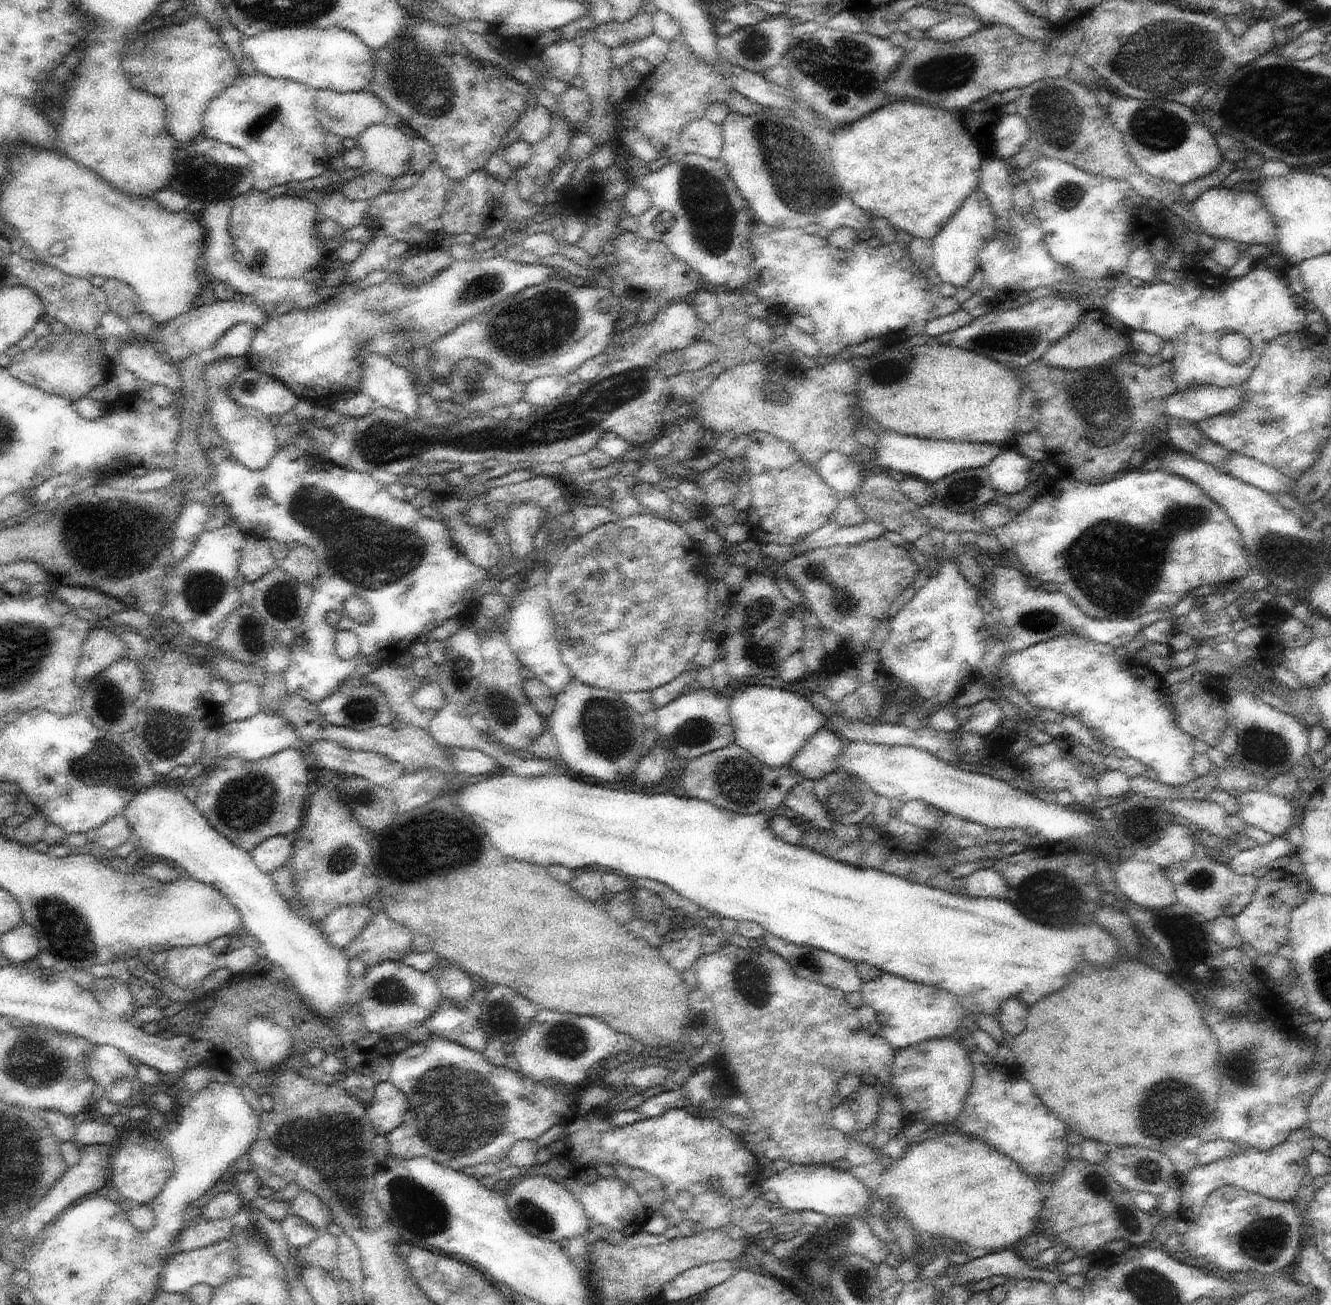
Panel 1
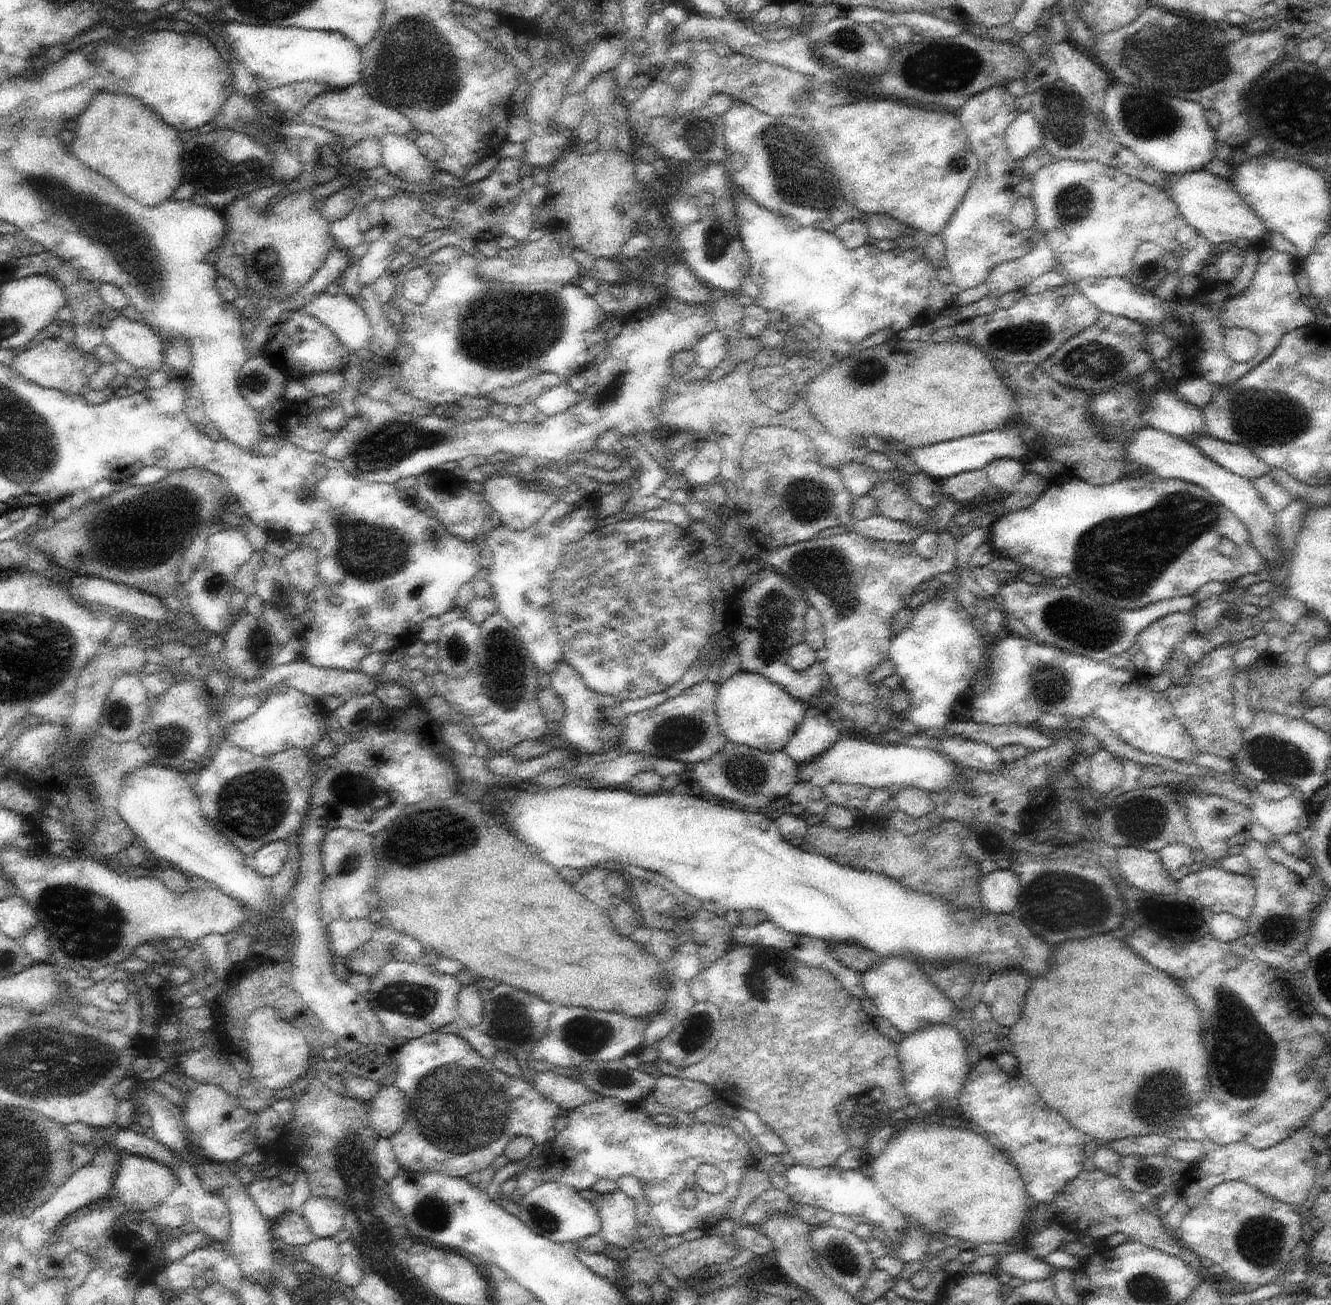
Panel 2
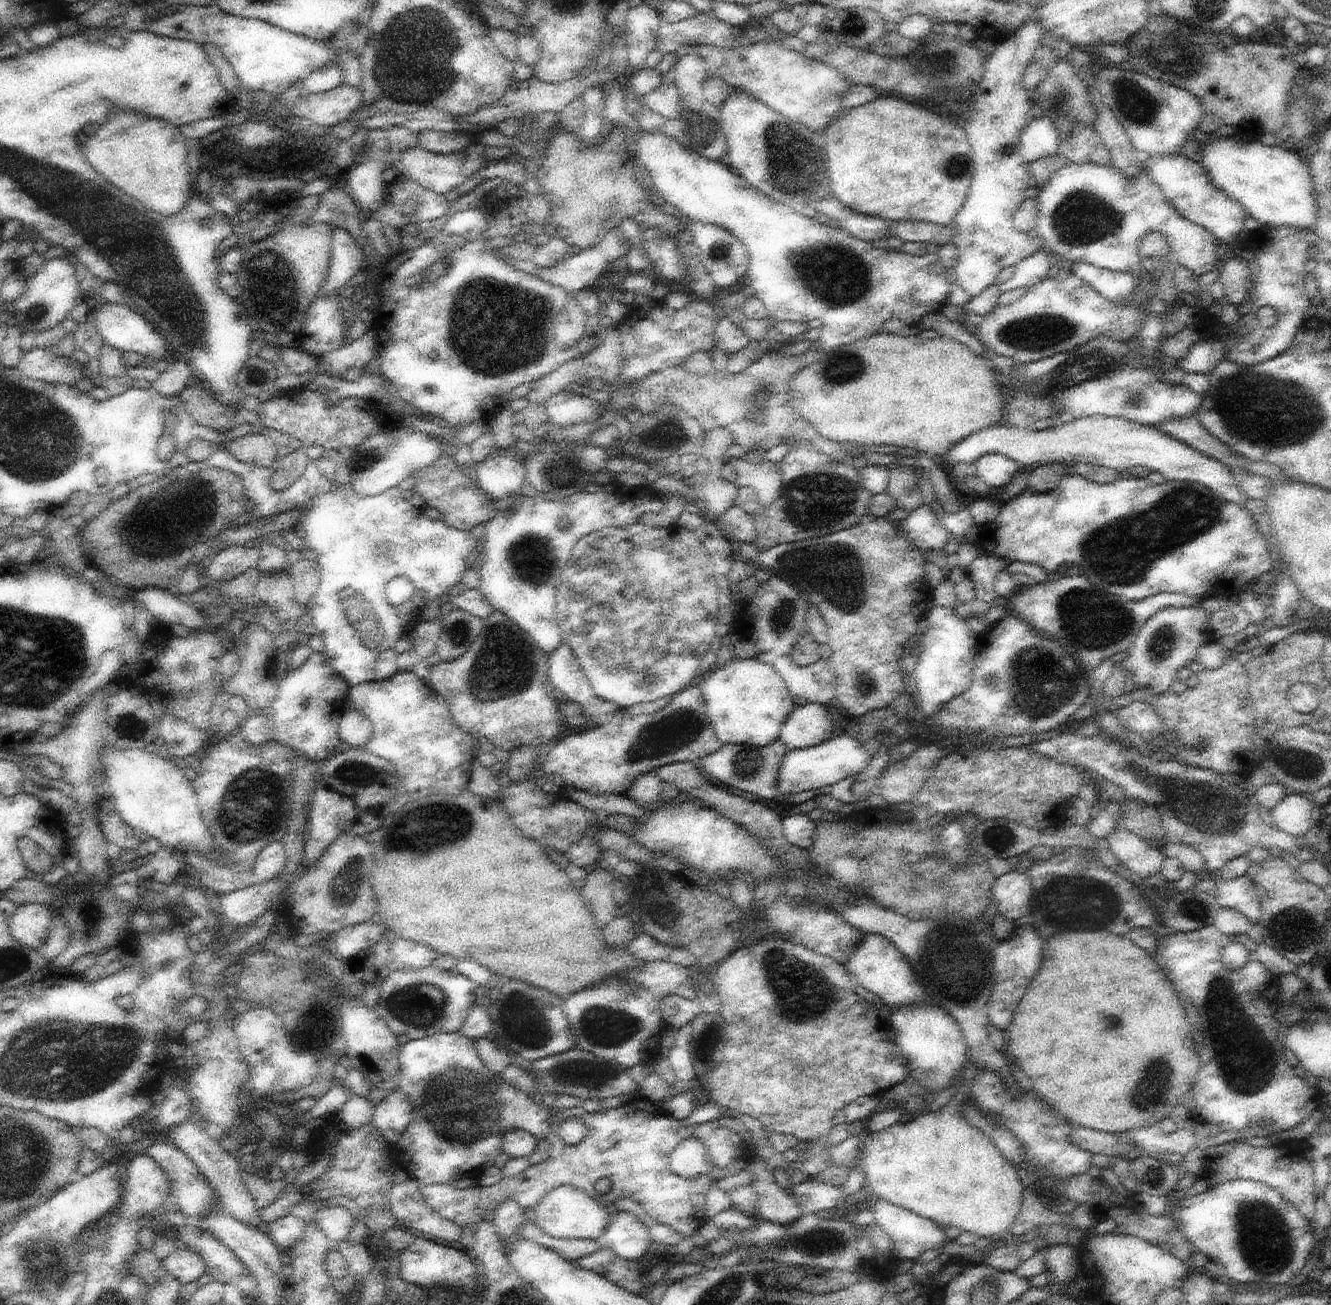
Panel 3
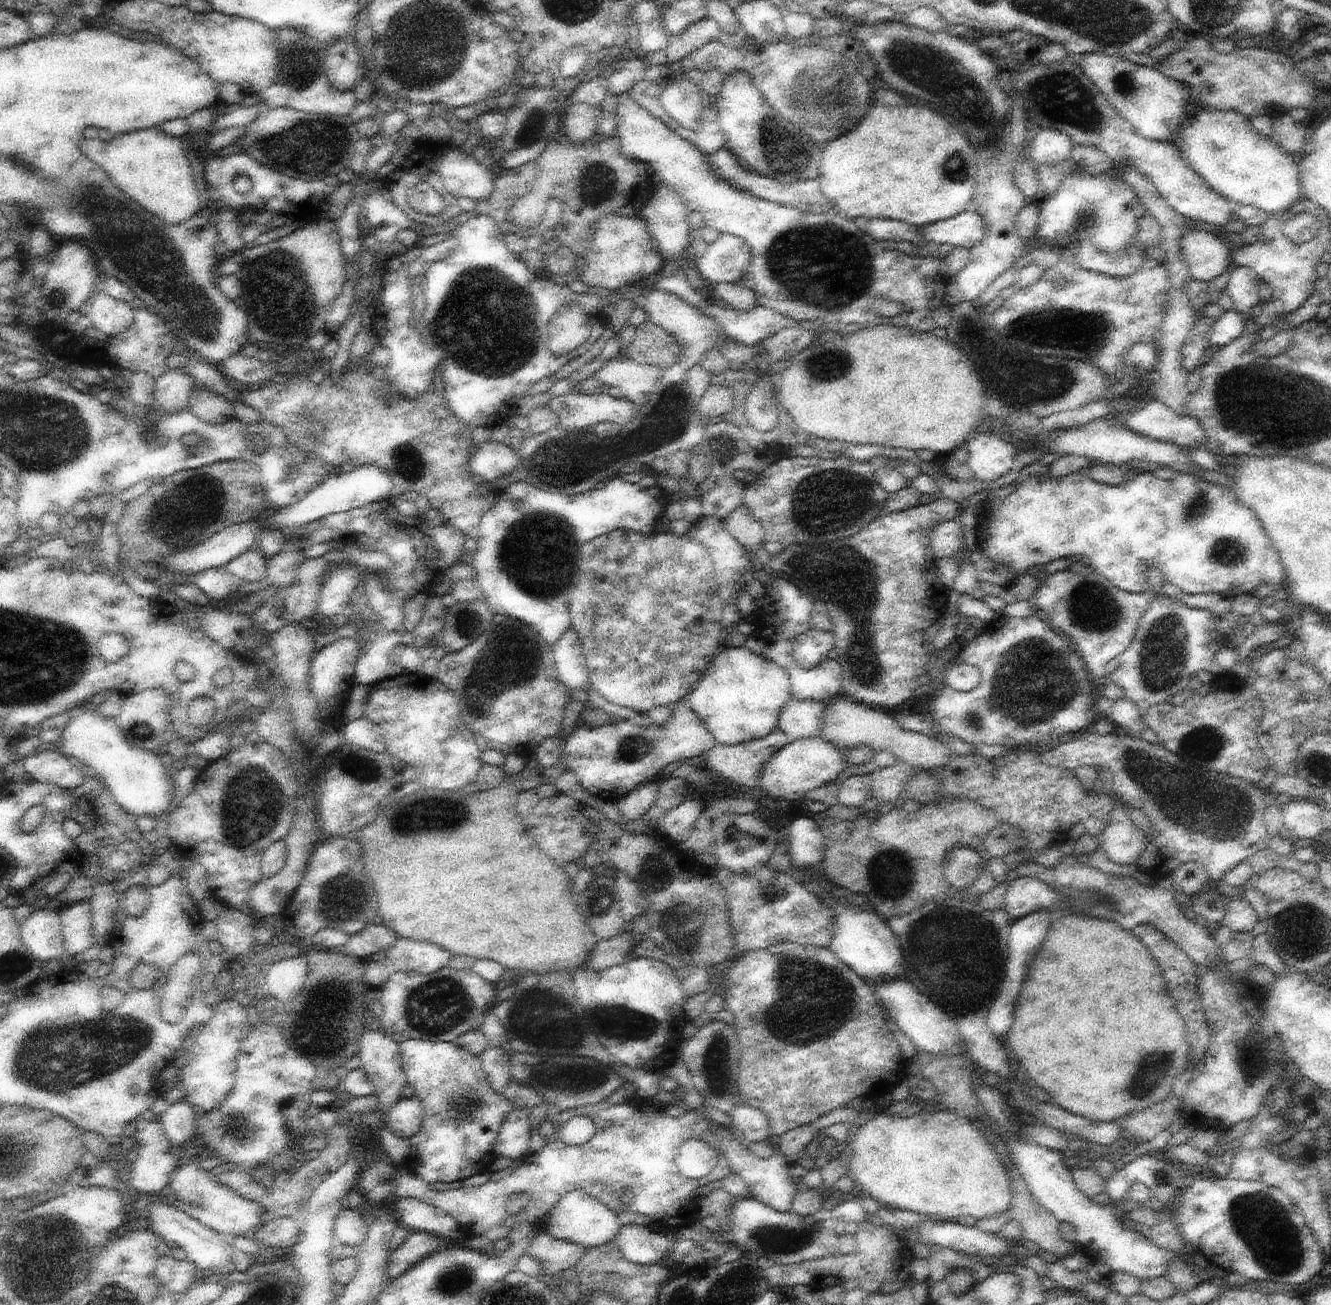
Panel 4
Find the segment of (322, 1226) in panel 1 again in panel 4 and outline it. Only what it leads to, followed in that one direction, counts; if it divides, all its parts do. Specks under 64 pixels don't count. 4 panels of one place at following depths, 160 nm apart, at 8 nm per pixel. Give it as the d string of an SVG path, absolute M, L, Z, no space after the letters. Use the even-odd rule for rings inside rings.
M342 1209L335 1222L334 1234L336 1242L359 1247L367 1237L370 1227L360 1211Z

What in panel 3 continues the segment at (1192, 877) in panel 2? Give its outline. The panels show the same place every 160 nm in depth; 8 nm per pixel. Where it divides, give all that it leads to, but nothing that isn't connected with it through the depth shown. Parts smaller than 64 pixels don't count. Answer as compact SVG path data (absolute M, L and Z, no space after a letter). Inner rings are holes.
M1208 873L1206 877L1210 877L1216 884L1215 893L1216 900L1221 907L1234 907L1243 912L1252 922L1256 924L1262 916L1261 902L1257 898L1256 887L1253 879L1249 879L1246 875L1224 880Z

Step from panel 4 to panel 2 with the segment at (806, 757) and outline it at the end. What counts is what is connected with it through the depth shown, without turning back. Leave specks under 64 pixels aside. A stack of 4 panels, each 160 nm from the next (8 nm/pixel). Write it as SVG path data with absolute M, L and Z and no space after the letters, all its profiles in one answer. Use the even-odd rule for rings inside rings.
M848 730L828 750L825 750L824 754L799 764L797 783L810 783L820 788L830 783L860 783L871 789L889 788L891 785L901 789L916 785L928 792L956 787L967 789L967 783L963 782L961 774L953 764L953 759L948 758L944 752L900 743L884 745L873 736L862 739L853 736Z

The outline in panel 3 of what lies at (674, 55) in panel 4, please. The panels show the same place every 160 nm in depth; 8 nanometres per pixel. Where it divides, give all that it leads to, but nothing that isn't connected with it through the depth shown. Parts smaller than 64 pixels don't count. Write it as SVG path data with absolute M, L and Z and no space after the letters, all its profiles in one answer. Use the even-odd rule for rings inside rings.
M698 13L689 19L669 23L662 18L658 33L657 48L663 54L674 53L684 45L716 45L727 49L733 46L733 27L720 19Z

